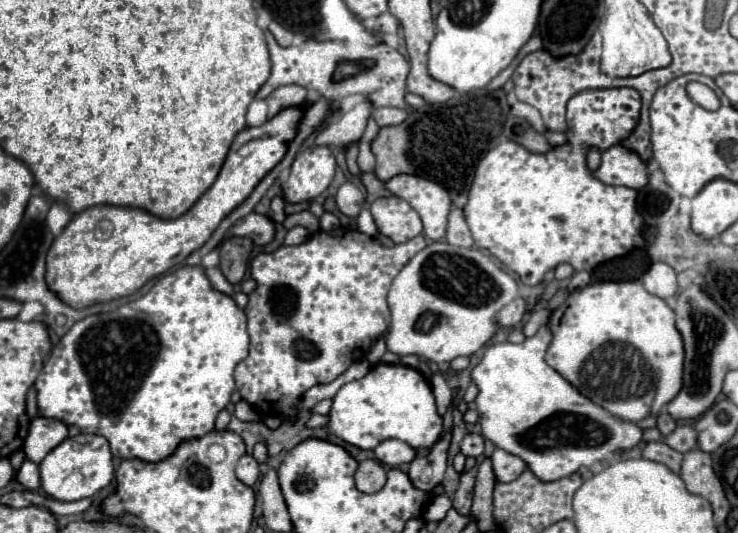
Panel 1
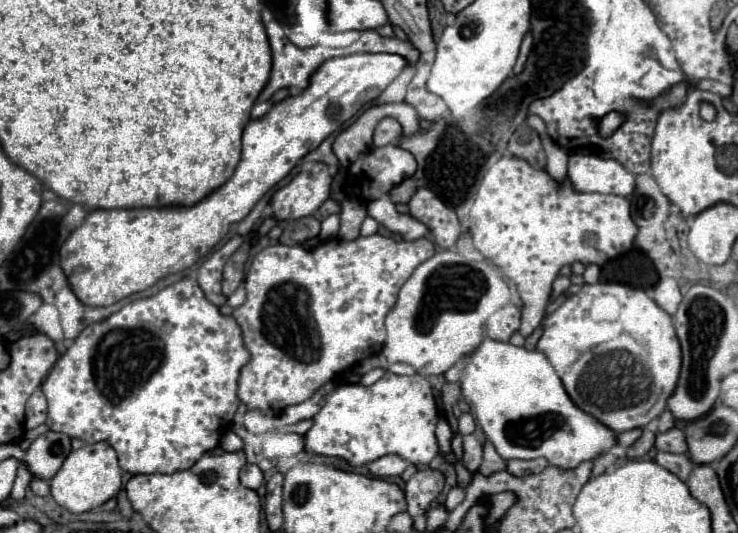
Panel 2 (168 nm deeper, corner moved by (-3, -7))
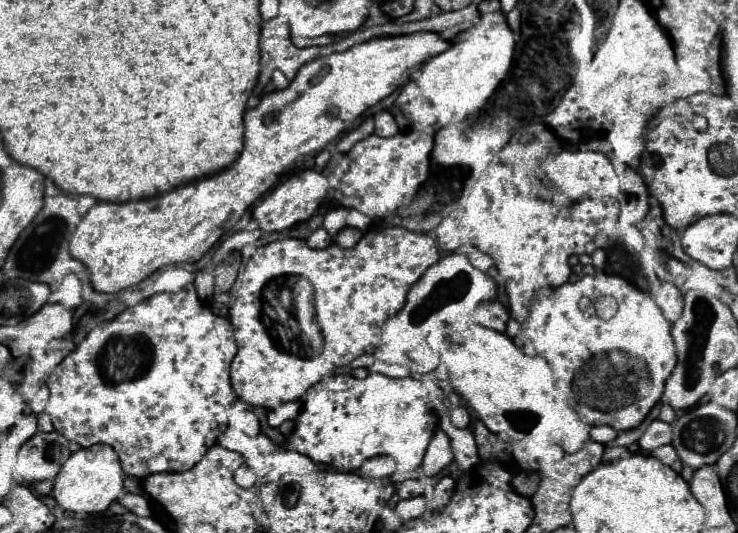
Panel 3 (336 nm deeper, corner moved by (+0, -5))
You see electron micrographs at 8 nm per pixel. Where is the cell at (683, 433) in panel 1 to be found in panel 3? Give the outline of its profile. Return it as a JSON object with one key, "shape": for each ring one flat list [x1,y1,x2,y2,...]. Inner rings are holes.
{"shape":[[655,420,655,422,649,424,647,432,641,436,639,444,641,444,641,448,645,448,645,450,655,450,655,448,659,448,659,446,663,446,663,444,671,444,671,440,673,440,673,430,671,430,671,426,669,426,667,422]]}

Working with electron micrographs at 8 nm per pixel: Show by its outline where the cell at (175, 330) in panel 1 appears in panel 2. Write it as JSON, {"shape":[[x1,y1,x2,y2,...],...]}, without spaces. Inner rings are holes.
{"shape":[[186,278,186,280,180,280,172,286,166,286,164,290,160,290,158,294,154,294,150,298,130,302,122,310,112,314,110,318,96,322,94,326,88,326,86,330,82,330,82,334,62,354,62,358,54,364,52,372,48,374,48,378,42,384,42,392,46,394,46,400,48,400,46,424,50,430,62,432,70,438,80,438,86,444,94,444,100,440,108,442,116,450,118,460,120,460,120,468,124,472,130,472,130,474,174,474,174,472,182,472,182,470,188,470,190,466,194,466,194,462,198,462,198,458,202,458,204,452,218,446,224,428,232,422,232,418,238,410,240,400,236,396,236,380,238,380,240,368,248,360,250,360,250,352,244,348,242,330,236,324,236,320,232,316,222,316,220,310,206,300,198,282]]}

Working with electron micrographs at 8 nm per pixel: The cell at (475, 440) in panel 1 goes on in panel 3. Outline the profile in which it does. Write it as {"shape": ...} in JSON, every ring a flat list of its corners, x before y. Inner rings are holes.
{"shape":[[441,416,439,420,441,430,445,430,453,442,453,452,455,452,455,462,459,464,461,470,471,470,473,466,479,464,479,456,477,456,477,442,473,438,473,432,469,428,461,430,455,428,447,416]]}

